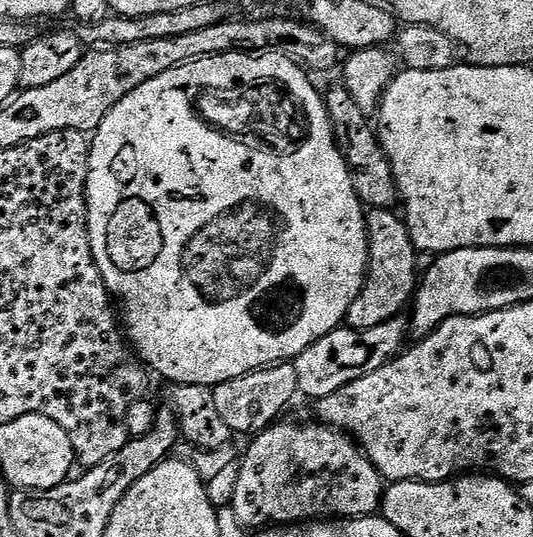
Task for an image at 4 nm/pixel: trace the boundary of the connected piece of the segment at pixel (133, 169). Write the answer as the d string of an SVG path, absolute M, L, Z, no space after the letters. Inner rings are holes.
M228 52L204 56L175 66L175 70L159 74L159 78L151 78L151 82L143 82L139 90L131 90L131 94L127 94L127 98L123 98L123 102L119 102L119 106L115 106L111 114L103 118L97 131L92 133L85 205L89 208L89 241L93 257L103 274L107 290L116 297L120 307L121 304L125 307L123 324L136 355L163 379L173 380L174 385L216 386L231 378L255 372L258 368L292 361L300 352L307 350L307 346L342 327L351 304L363 290L365 274L369 270L367 209L357 197L353 173L349 170L345 155L337 146L337 133L333 130L325 97L312 78L306 69L291 58L274 52ZM253 76L277 76L277 80L293 80L293 88L297 88L297 92L317 92L313 96L301 96L300 107L309 115L309 137L298 146L297 152L286 150L281 156L265 156L265 152L249 152L249 148L241 148L242 144L233 144L233 140L221 140L221 134L203 122L202 117L197 116L189 105L189 100L185 100L185 92L189 92L189 88L201 88L201 84L225 88L225 84L233 84L233 80L253 80Z

